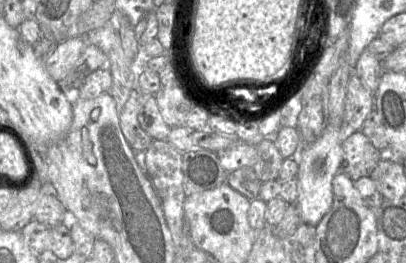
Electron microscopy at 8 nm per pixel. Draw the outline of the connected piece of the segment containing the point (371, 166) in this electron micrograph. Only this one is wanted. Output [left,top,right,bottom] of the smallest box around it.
[341,131,380,181]

